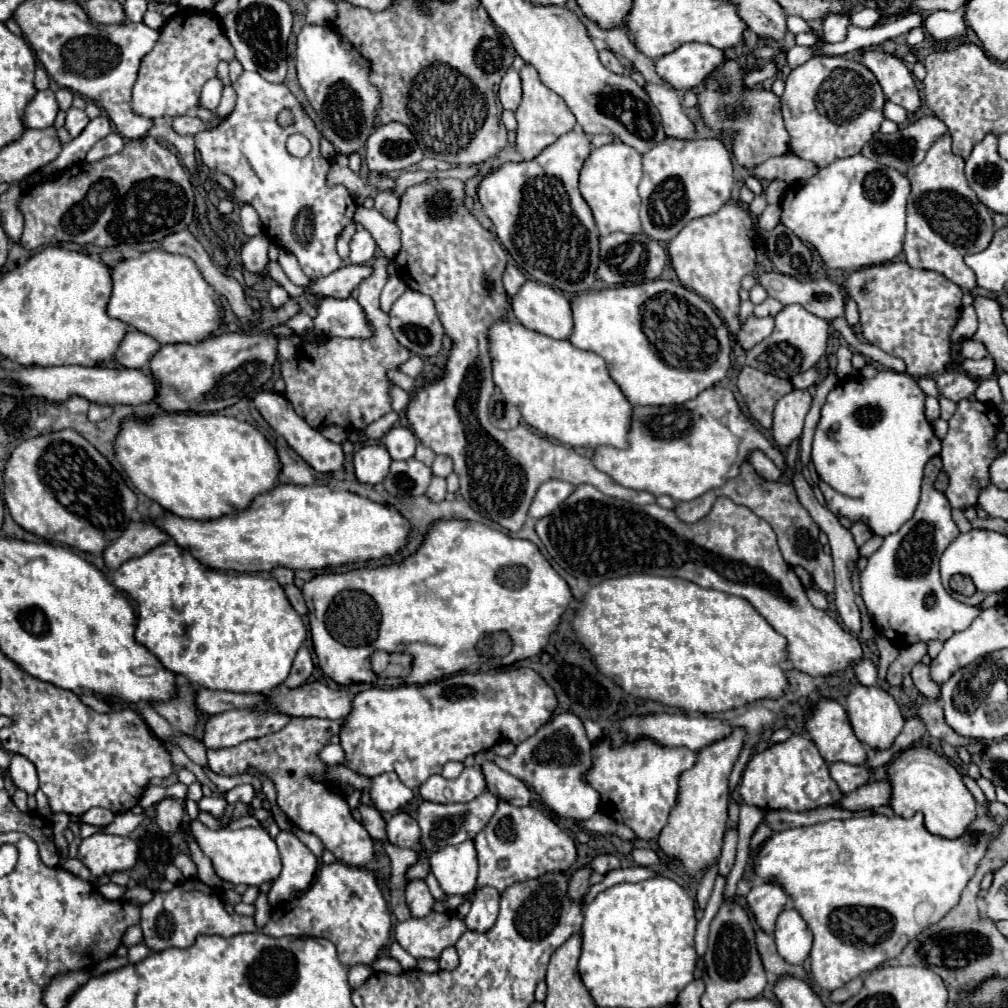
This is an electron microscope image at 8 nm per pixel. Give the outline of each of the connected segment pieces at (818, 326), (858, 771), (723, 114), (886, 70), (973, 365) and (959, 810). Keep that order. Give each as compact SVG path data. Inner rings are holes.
M798 304L786 306L782 312L776 314L774 320L776 320L776 326L770 340L788 342L792 348L800 352L802 356L800 372L806 372L808 368L812 368L826 352L830 324L810 314L806 308Z
M832 762L832 764L828 764L828 770L830 770L830 776L834 778L834 782L838 784L840 792L844 792L844 794L860 788L870 778L868 768L852 766L846 762Z
M726 58L724 64L720 68L716 68L706 80L704 80L704 88L698 90L698 110L700 116L704 120L704 124L718 136L724 138L728 136L732 140L732 154L738 160L740 166L744 168L754 168L758 164L762 164L764 160L772 158L772 156L782 156L784 152L790 150L790 136L784 128L782 122L782 114L780 114L780 98L772 92L772 90L756 90L756 88L748 88L744 84L744 70L742 64L736 58Z
M866 50L860 56L860 64L864 64L876 76L890 102L906 108L908 112L920 110L922 100L914 84L914 76L900 58L882 50Z
M990 356L982 358L982 360L964 360L962 362L962 370L970 376L970 378L988 378L994 374L994 360Z
M912 746L900 752L888 766L888 782L892 786L888 806L894 814L912 818L916 812L922 812L926 828L936 836L958 838L976 818L976 800L960 780L960 772L932 748Z

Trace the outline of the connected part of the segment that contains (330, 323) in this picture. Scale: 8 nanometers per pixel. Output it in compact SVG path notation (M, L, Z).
M322 298L316 304L318 316L314 318L314 324L318 330L322 330L326 336L334 338L372 338L372 324L368 324L368 318L360 304L354 298L336 300L336 298Z

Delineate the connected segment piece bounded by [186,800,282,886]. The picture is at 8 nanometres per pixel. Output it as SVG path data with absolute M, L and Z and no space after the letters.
M186 800L186 812L190 814L190 828L194 838L198 840L202 852L212 860L216 874L232 884L248 884L248 886L260 886L264 882L272 882L278 878L282 864L280 864L280 854L276 848L276 842L270 838L270 834L264 828L240 828L240 830L230 830L230 828L220 828L220 830L210 830L204 824L196 820L196 802Z

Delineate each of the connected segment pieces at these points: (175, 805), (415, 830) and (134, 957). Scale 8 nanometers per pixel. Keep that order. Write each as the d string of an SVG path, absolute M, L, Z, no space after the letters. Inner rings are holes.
M164 798L154 806L154 822L164 832L178 832L180 822L184 820L184 806L176 798Z
M406 812L394 814L388 820L386 830L388 830L388 842L394 844L394 846L400 846L400 848L408 848L410 846L410 836L420 836L420 826Z
M136 944L136 946L132 946L130 952L128 952L128 960L130 960L132 964L138 964L138 962L144 960L148 954L152 954L152 950L150 950L146 944Z

